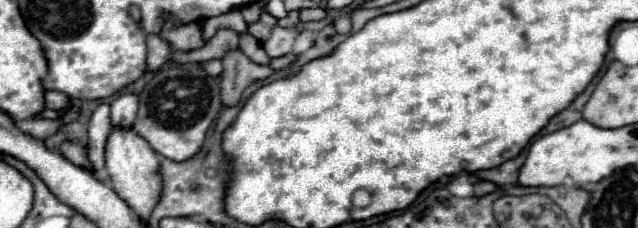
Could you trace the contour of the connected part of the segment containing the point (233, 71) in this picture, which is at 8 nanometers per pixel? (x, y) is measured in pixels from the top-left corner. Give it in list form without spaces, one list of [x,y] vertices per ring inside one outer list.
[[[241,49],[229,51],[223,57],[223,75],[221,75],[221,103],[223,107],[235,107],[241,101],[243,91],[261,79],[271,77],[275,71],[269,65],[255,65]]]

